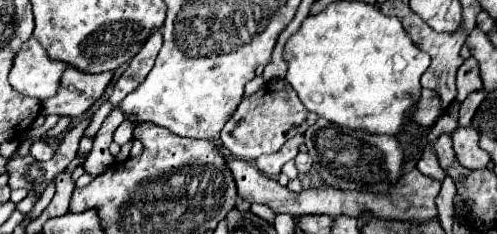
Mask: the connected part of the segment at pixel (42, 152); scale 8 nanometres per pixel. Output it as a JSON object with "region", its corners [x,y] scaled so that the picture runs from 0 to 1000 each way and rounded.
{"region":[[[70,598],[66,615],[62,615],[62,667],[70,675],[70,684],[99,684],[103,667],[107,667],[107,641],[103,641],[103,624],[95,615],[95,607],[87,607],[87,598]]]}

